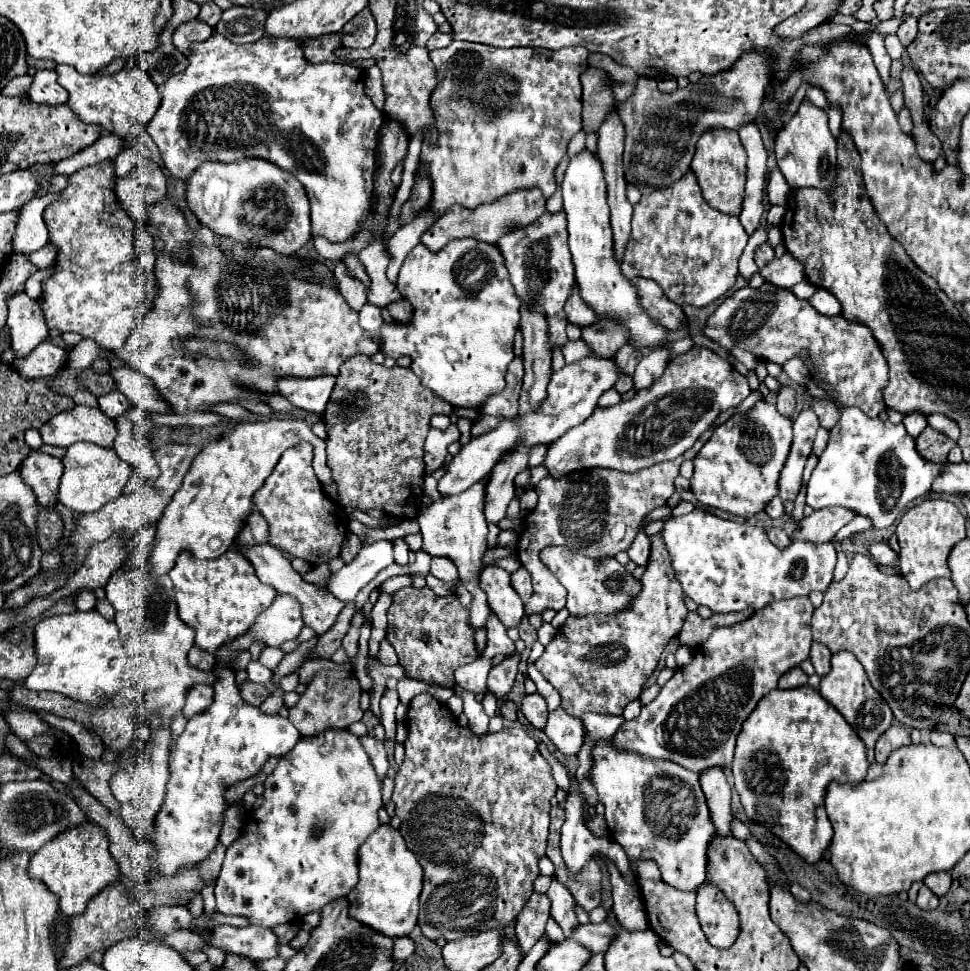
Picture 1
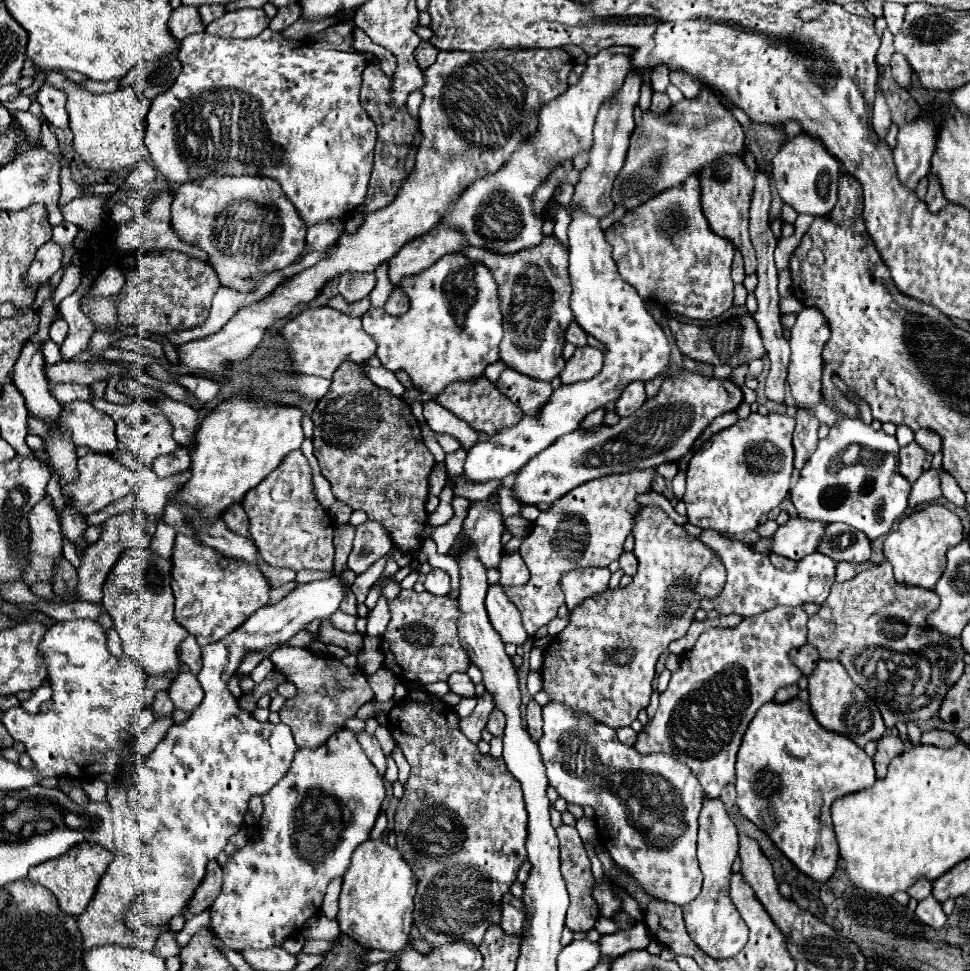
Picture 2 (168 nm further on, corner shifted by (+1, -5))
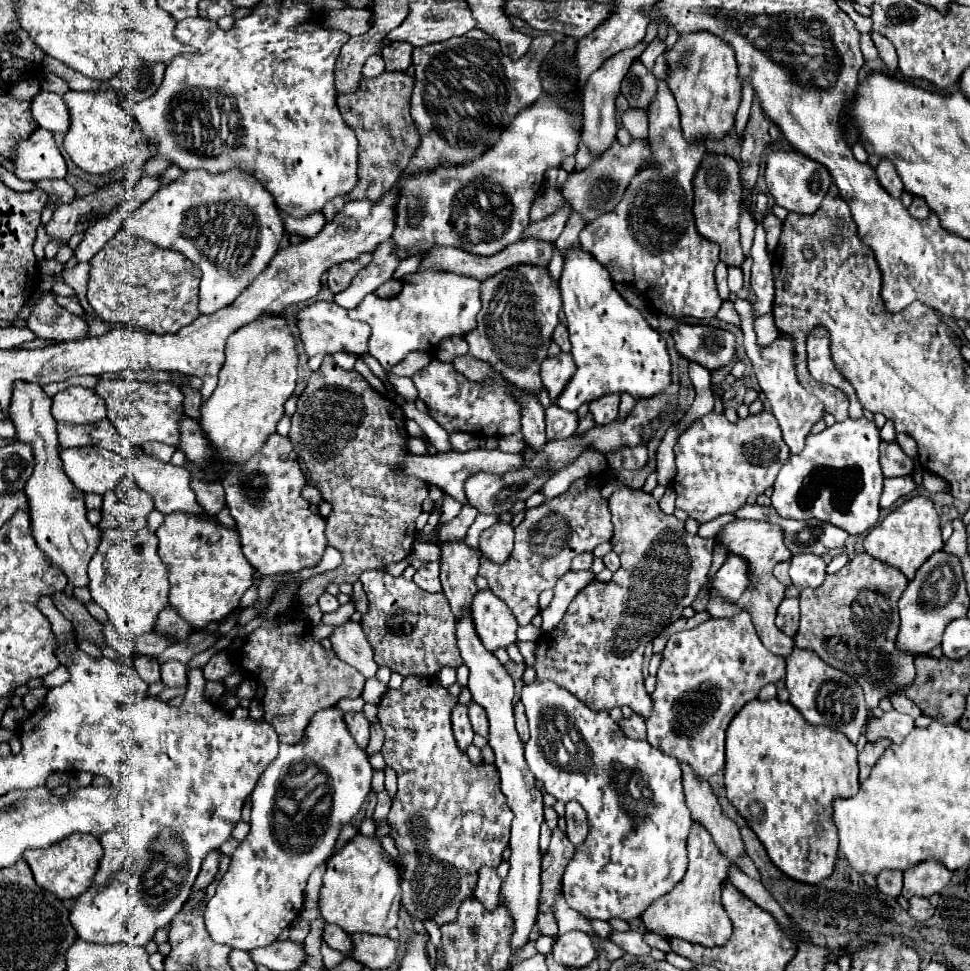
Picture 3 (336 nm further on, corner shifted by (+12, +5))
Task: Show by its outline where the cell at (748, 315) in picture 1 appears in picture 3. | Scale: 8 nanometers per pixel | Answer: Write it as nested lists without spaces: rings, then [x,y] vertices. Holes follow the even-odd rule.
[[[676,324],[672,338],[686,360],[698,362],[708,370],[722,368],[736,356],[736,336],[722,328]]]

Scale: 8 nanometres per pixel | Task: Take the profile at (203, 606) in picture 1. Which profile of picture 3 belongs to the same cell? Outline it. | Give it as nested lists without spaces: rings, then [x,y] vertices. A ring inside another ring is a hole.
[[[170,514],[156,530],[160,540],[158,556],[168,566],[170,596],[168,602],[194,628],[204,630],[210,622],[220,622],[238,608],[242,594],[252,584],[252,564],[244,558],[240,538],[226,530],[216,518],[188,518],[188,514]]]

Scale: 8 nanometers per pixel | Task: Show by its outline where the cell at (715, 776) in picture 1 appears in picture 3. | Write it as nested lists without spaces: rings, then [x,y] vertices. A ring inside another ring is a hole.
[[[692,822],[692,828],[688,832],[688,858],[690,864],[684,880],[672,892],[652,902],[652,906],[642,914],[642,922],[648,930],[654,930],[664,938],[676,936],[686,942],[696,942],[710,948],[724,946],[732,936],[732,920],[720,902],[720,888],[728,878],[730,864],[720,854],[708,830],[698,822]]]

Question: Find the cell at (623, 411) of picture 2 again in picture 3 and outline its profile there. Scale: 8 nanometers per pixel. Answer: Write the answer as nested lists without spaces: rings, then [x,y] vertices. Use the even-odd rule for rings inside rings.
[[[608,394],[604,398],[590,402],[590,412],[594,414],[596,424],[608,424],[618,418],[618,406],[620,406],[620,394]]]

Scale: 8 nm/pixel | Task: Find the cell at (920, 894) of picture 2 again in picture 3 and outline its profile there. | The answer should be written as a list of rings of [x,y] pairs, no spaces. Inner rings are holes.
[[[884,870],[884,872],[880,872],[880,876],[876,878],[876,882],[878,882],[878,890],[882,894],[888,894],[888,896],[896,898],[902,892],[904,874],[900,870]]]

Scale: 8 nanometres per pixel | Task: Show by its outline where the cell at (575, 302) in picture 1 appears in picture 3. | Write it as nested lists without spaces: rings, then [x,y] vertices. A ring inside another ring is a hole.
[[[558,324],[554,334],[552,334],[552,340],[562,348],[562,352],[570,352],[570,338],[568,338],[568,328],[564,324]]]

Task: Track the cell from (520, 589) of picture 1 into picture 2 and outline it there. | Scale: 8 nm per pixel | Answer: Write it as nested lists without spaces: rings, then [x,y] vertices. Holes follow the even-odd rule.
[[[509,552],[503,554],[503,560],[499,564],[499,584],[507,584],[507,586],[523,586],[529,580],[529,570],[523,562],[523,558],[519,556],[519,552]]]

